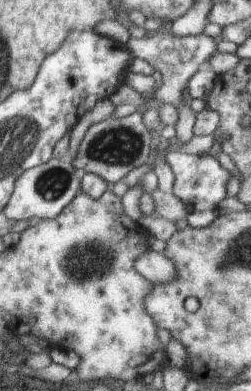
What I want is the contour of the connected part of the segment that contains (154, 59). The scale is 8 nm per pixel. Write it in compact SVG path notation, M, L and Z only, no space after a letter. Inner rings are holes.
M161 29L142 38L129 37L129 41L126 44L133 57L143 58L155 70L161 72L163 84L161 88L155 90L155 99L173 104L178 109L179 119L174 127L177 138L182 142L188 142L194 135L193 126L196 115L196 112L190 107L182 104L182 90L187 86L190 78L198 72L198 69L206 64L210 56L216 51L217 46L218 44L214 39L204 33L181 37L170 32L169 29Z

